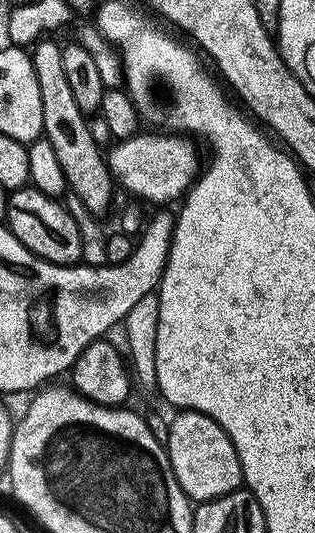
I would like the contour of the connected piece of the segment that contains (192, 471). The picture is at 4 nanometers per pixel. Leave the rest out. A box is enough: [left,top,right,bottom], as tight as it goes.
[164,409,243,502]

